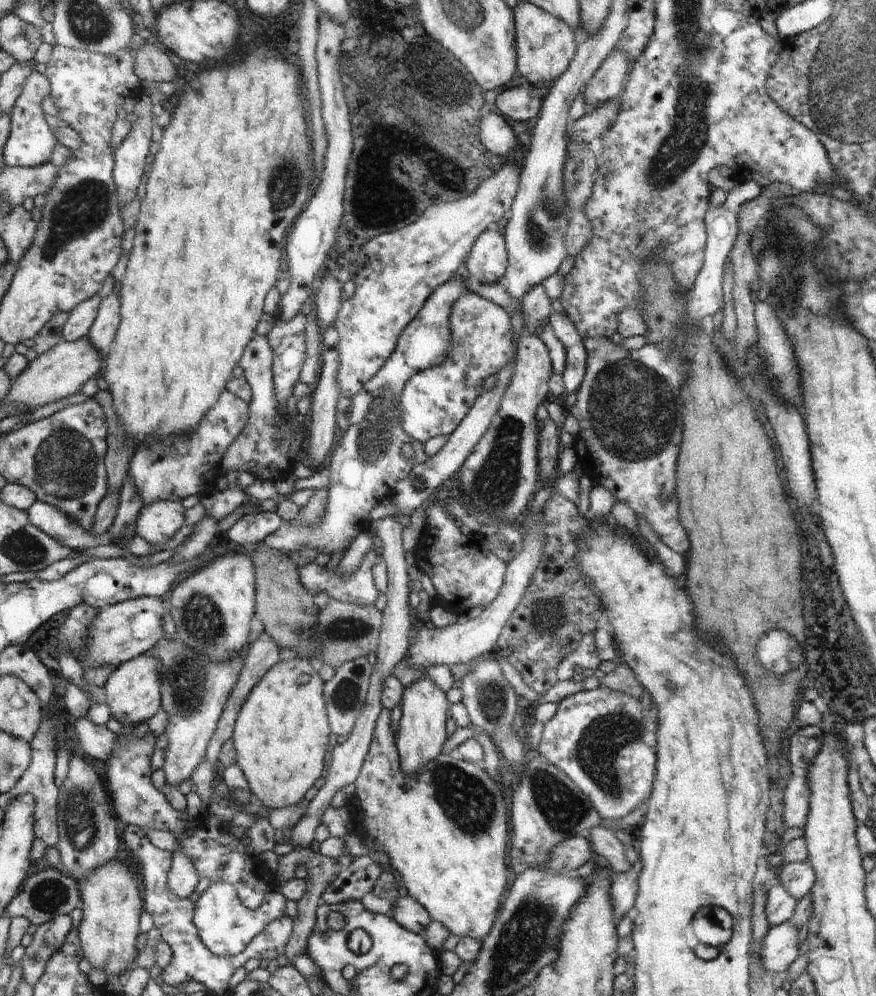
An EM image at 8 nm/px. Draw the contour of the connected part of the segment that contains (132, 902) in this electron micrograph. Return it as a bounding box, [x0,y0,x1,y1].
[79,858,145,980]

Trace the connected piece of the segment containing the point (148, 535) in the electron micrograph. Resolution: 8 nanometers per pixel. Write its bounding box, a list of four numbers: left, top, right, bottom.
[133,500,185,545]

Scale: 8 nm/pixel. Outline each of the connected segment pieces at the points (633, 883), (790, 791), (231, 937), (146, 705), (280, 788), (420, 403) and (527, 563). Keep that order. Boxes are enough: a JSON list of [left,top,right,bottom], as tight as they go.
[[610,860,643,920],[782,772,809,828],[192,881,287,957],[103,654,161,727],[232,655,331,809],[400,291,520,444],[407,512,543,670]]

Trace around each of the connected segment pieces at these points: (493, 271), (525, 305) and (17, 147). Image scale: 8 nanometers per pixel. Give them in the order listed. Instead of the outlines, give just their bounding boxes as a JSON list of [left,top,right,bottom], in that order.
[[466,227,507,282],[521,284,551,336],[2,70,57,167]]

